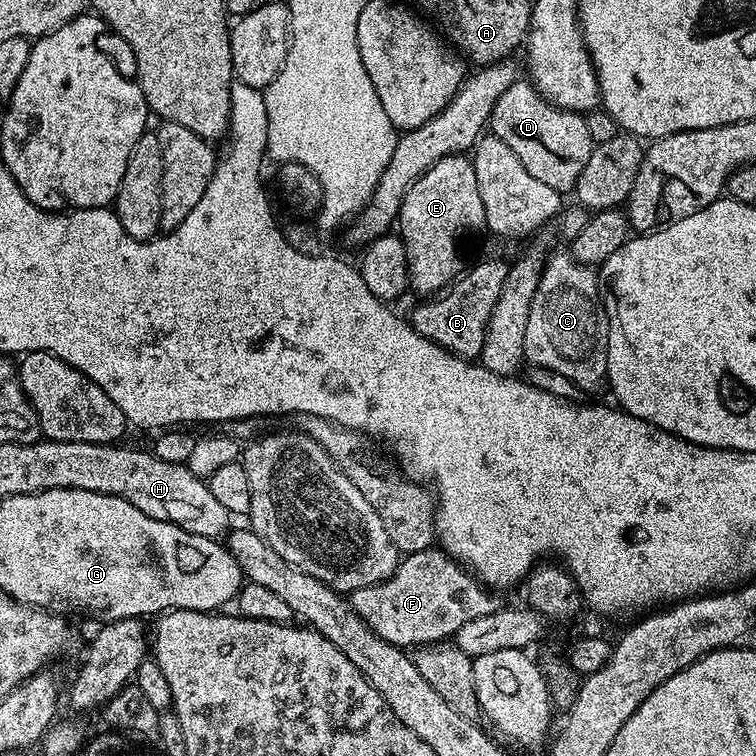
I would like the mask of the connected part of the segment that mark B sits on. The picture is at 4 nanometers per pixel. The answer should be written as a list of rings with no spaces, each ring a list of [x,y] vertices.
[[[480,260],[472,269],[465,271],[447,290],[425,299],[410,315],[410,323],[416,327],[418,334],[430,338],[438,346],[442,346],[448,352],[465,358],[479,357],[484,339],[488,333],[490,314],[494,310],[494,302],[498,302],[498,294],[502,294],[502,282],[506,282],[506,274],[509,265],[500,260]]]

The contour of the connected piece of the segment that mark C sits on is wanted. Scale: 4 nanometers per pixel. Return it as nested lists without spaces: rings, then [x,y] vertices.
[[[564,252],[564,254],[549,255],[545,261],[544,271],[542,271],[538,288],[535,290],[534,302],[530,306],[530,318],[526,322],[526,338],[524,339],[524,358],[528,364],[537,364],[538,366],[546,366],[546,370],[555,370],[556,373],[562,374],[566,378],[570,378],[570,382],[578,385],[581,393],[588,394],[595,388],[604,388],[606,377],[608,375],[608,311],[604,308],[604,301],[600,294],[601,283],[597,273],[589,266],[578,263],[577,260]]]

